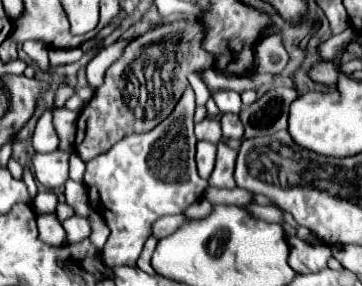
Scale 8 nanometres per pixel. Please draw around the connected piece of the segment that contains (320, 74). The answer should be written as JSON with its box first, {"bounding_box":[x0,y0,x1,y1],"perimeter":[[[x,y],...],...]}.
{"bounding_box":[309,61,337,85],"perimeter":[[[323,61],[323,63],[315,65],[309,71],[309,75],[311,75],[313,81],[323,83],[323,85],[335,85],[335,81],[337,81],[337,71],[335,71],[335,67],[329,61]]]}

